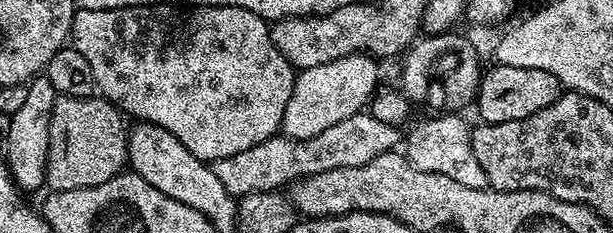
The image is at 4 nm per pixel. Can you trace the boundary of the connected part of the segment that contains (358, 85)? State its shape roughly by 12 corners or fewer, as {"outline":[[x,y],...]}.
{"outline":[[373,56],[303,68],[280,131],[318,137],[361,114],[381,82]]}

